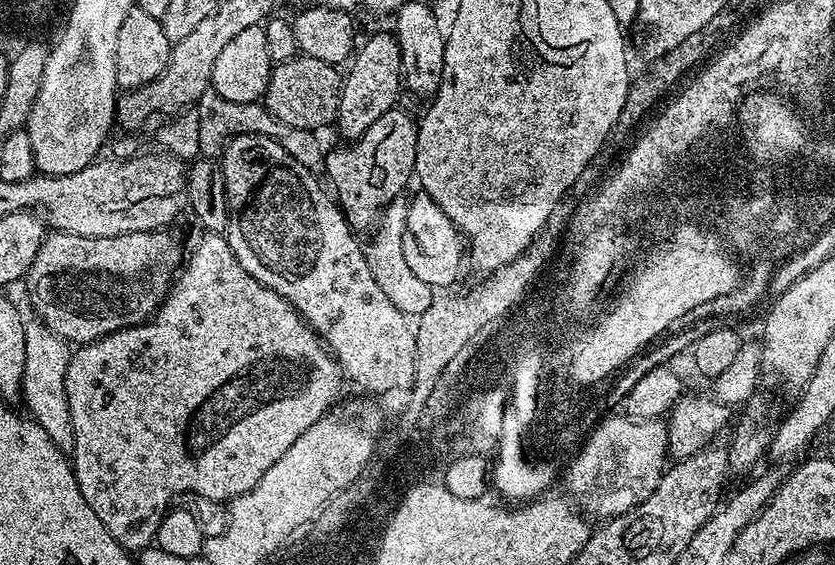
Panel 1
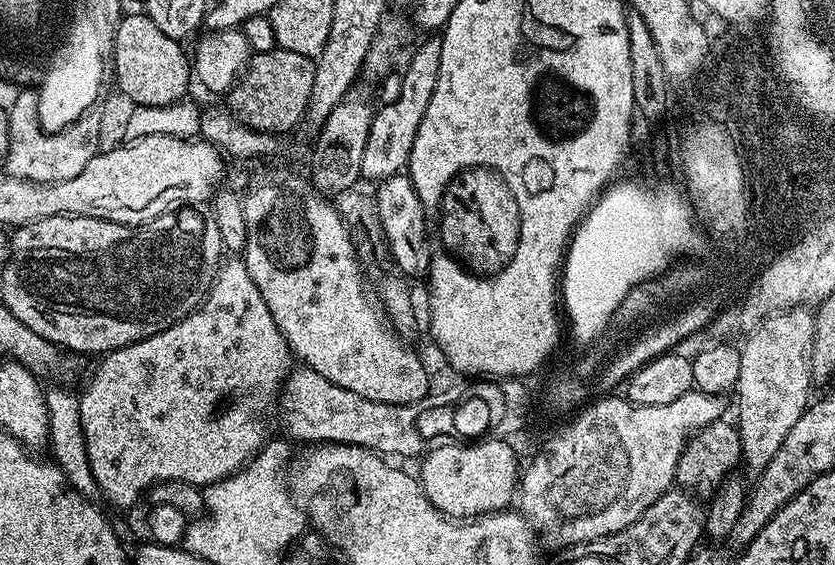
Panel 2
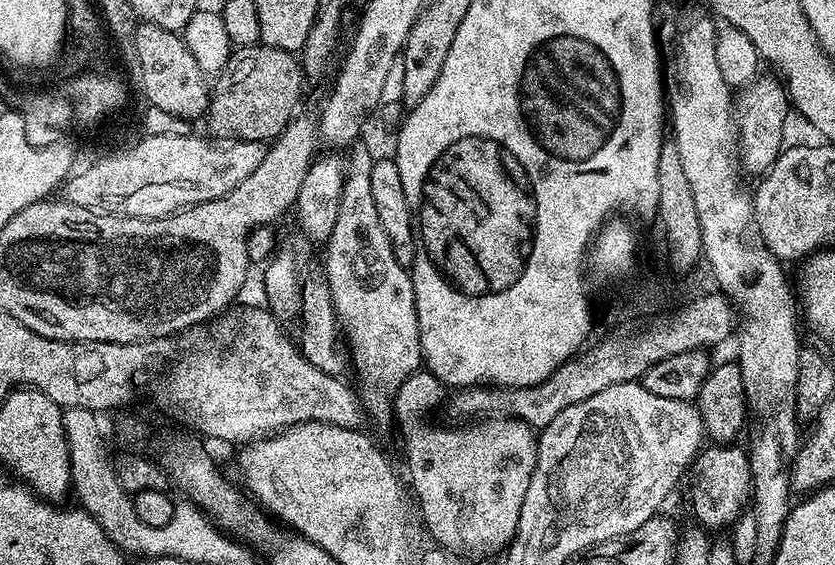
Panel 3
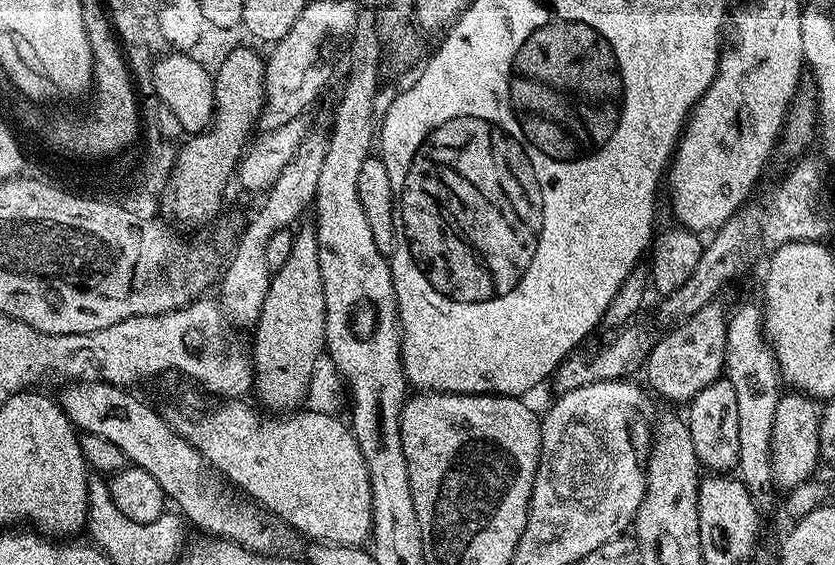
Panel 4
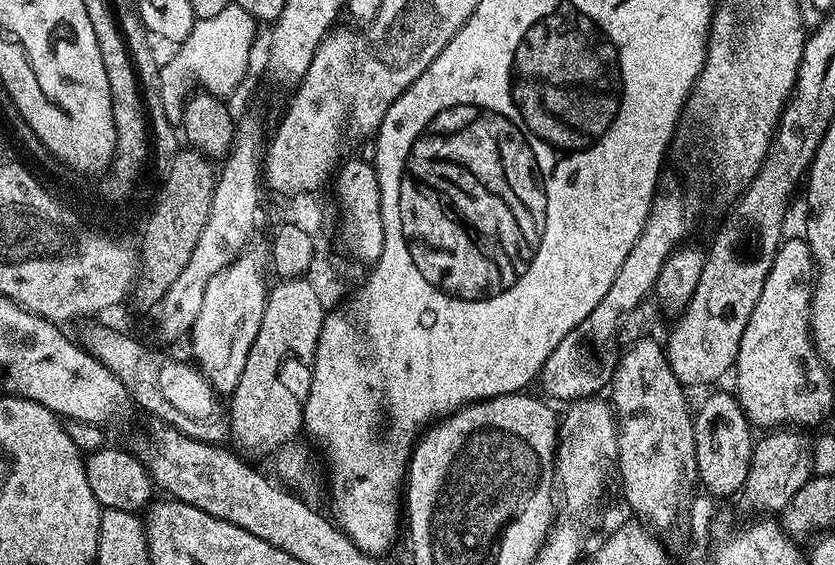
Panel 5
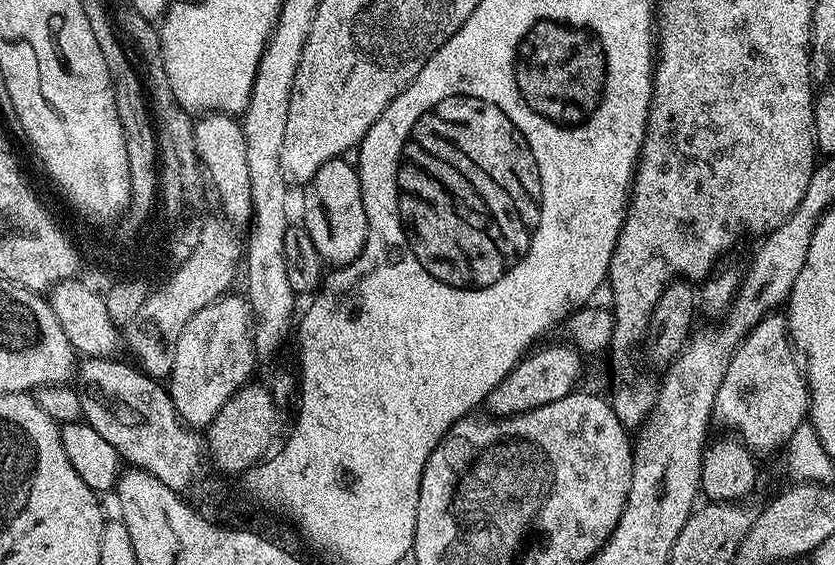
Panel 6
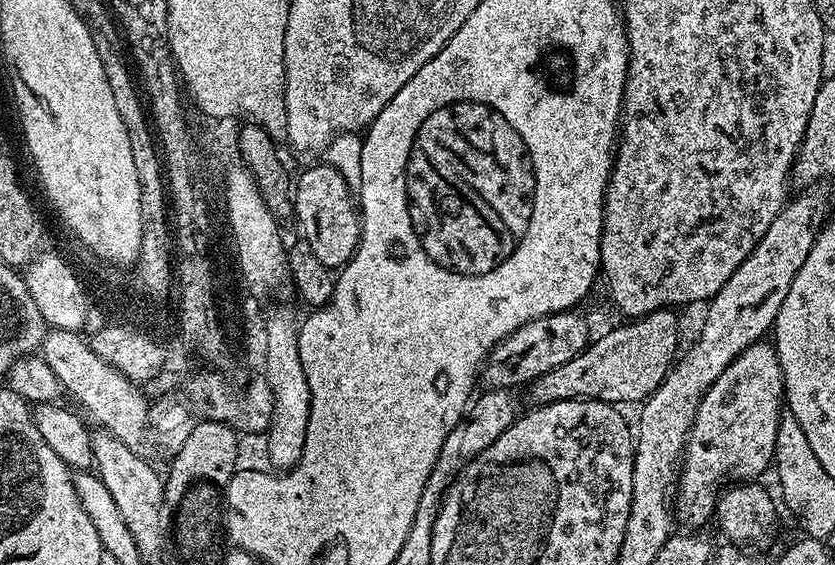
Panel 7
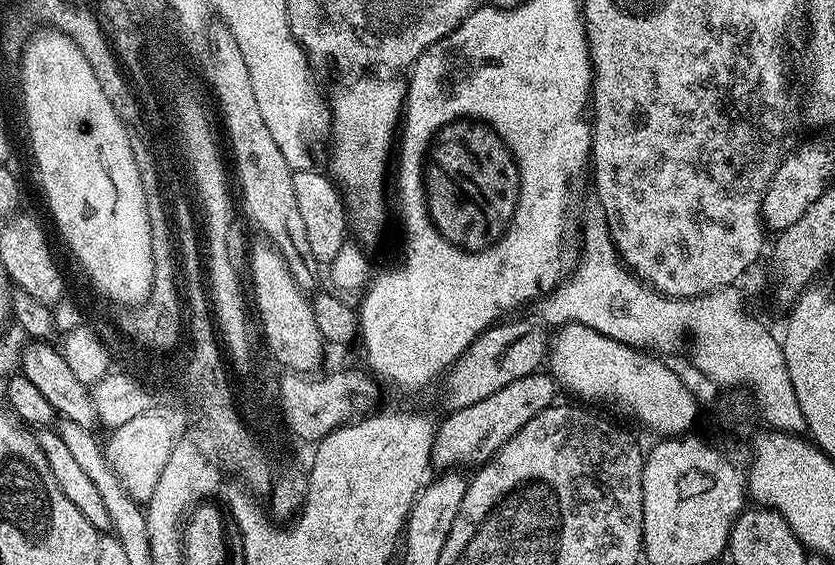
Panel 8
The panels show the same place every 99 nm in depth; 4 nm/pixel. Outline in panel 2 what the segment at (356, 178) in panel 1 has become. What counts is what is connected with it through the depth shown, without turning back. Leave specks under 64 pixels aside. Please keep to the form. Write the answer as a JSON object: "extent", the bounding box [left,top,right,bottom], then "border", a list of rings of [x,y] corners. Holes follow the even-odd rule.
{"extent":[361,38,442,182],"border":[[[439,38],[424,40],[412,52],[408,60],[408,69],[404,72],[404,81],[400,84],[400,93],[393,104],[384,104],[375,109],[366,150],[362,154],[361,177],[365,181],[379,182],[388,176],[403,173],[408,167],[410,150],[414,146],[414,134],[422,126],[426,106],[434,98],[434,86],[438,86],[438,70],[442,62],[442,42]]]}

